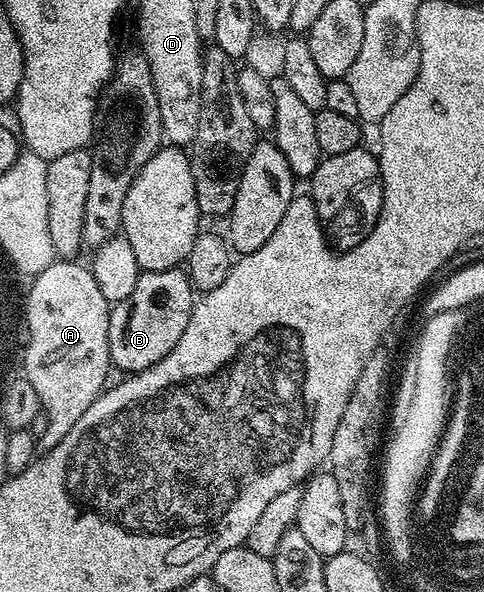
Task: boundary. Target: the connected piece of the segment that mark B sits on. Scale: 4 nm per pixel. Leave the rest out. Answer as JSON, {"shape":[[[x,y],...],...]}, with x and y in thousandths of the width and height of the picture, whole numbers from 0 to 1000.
{"shape":[[[378,451],[291,458],[285,476],[277,476],[277,497],[223,530],[223,590],[231,615],[248,620],[256,632],[279,632],[343,605],[384,557],[399,512],[401,488]]]}

